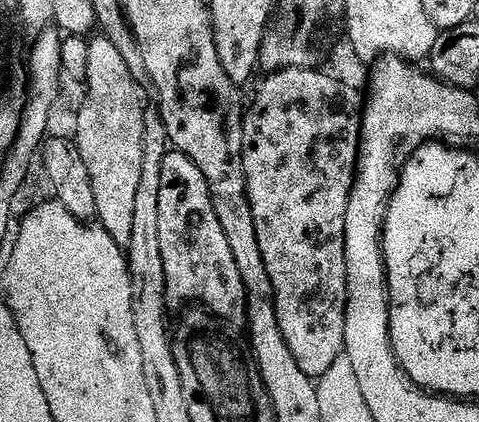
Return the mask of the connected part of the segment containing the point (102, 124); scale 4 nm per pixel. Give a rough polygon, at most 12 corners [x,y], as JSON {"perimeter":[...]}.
{"perimeter":[[87,50],[74,144],[98,225],[127,248],[143,174],[142,83]]}

